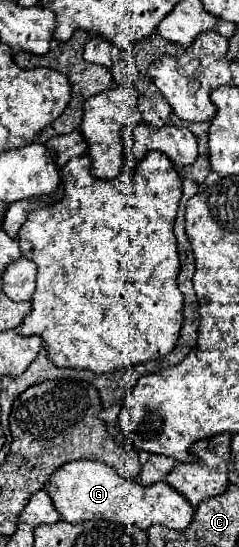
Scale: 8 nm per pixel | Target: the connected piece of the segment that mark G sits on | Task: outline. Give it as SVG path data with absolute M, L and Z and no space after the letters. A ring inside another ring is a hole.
M72 461L58 469L48 485L46 493L52 497L62 519L70 523L88 521L88 519L108 519L126 525L134 525L140 529L148 529L158 523L168 529L182 531L190 525L194 517L194 507L186 497L182 497L168 483L158 481L154 485L140 485L136 481L128 481L120 477L112 467L102 465L100 461Z

